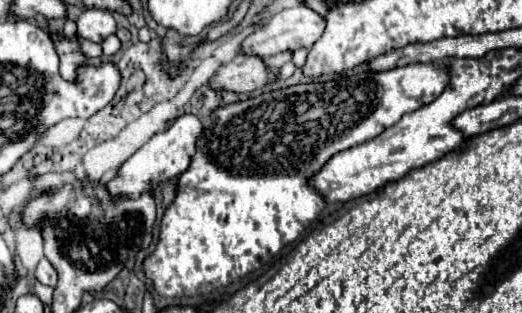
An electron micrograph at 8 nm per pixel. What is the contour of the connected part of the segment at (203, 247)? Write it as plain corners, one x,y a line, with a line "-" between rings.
409,64
403,68
393,68
387,72
349,72
343,74
337,80
329,80
329,82
311,82
311,84
299,84
299,86
291,86
291,88
283,88
283,90
273,90
273,92
265,92
257,98
249,98
245,102
235,102
223,108
217,108
211,116
213,128
211,132
207,130
205,138
201,138
197,142
197,154
189,166
187,172
181,174
179,178
179,188
177,188
177,196
173,206
169,206
163,214
161,220
161,236
157,242
157,250
153,252
151,258
147,258
143,262
145,274
153,280
155,290
163,296
195,296
195,294
209,294
217,288
225,288
227,284
243,278
245,274
257,270
261,264
265,264
271,256
275,256
285,244
293,242
313,220
315,216
325,208
325,200
309,186
309,178
337,152
347,150
351,146
363,144
367,140
373,140
375,136
379,136
383,130
391,128
391,124
397,124
401,120
403,114
413,112
415,108
421,108
423,104
431,104
431,100
435,100
435,96
439,96
439,92
443,92
443,84
447,84
447,64

